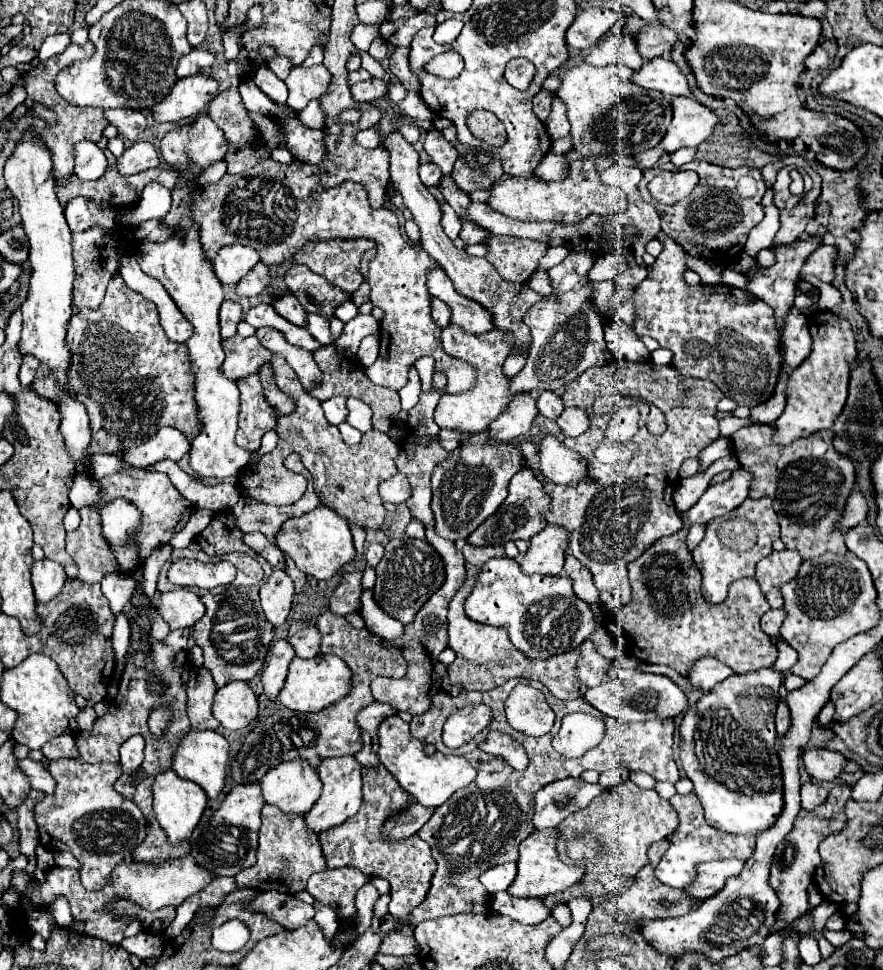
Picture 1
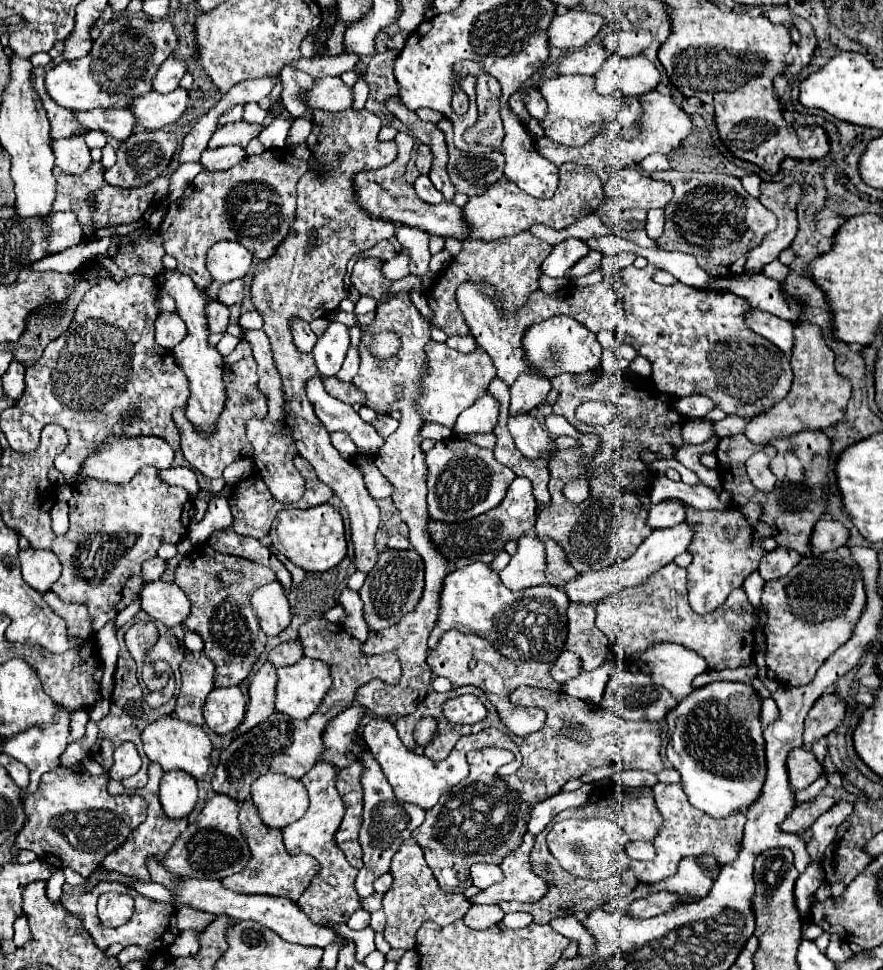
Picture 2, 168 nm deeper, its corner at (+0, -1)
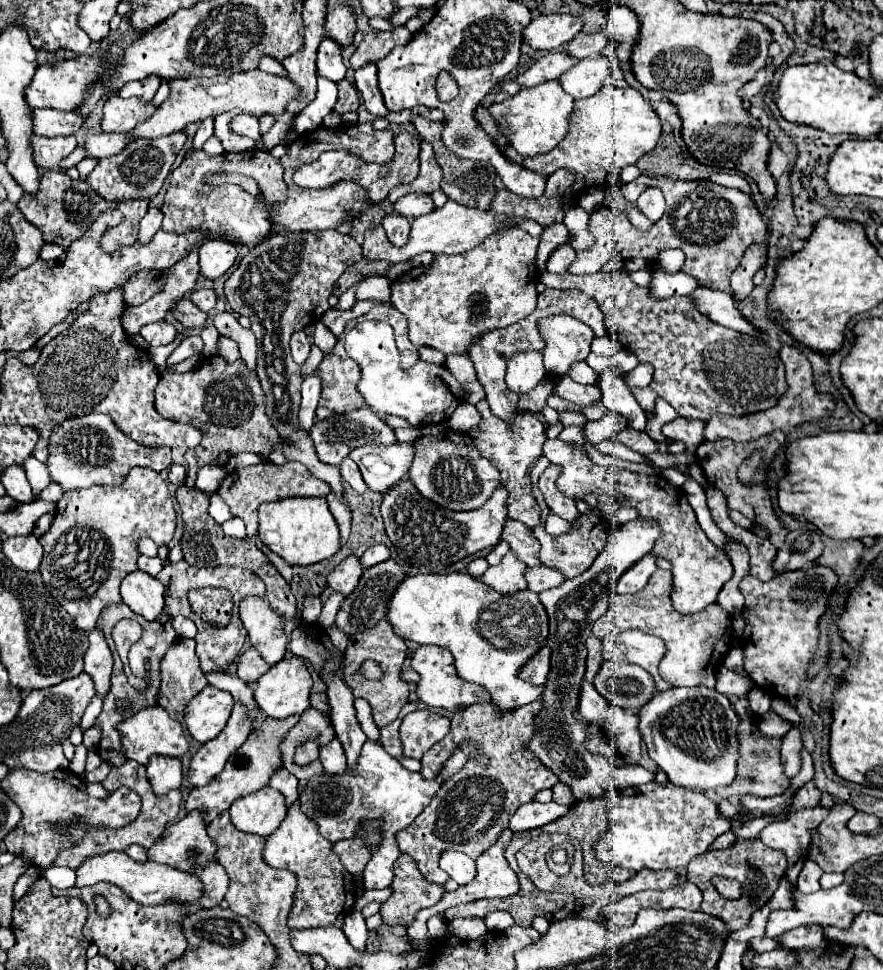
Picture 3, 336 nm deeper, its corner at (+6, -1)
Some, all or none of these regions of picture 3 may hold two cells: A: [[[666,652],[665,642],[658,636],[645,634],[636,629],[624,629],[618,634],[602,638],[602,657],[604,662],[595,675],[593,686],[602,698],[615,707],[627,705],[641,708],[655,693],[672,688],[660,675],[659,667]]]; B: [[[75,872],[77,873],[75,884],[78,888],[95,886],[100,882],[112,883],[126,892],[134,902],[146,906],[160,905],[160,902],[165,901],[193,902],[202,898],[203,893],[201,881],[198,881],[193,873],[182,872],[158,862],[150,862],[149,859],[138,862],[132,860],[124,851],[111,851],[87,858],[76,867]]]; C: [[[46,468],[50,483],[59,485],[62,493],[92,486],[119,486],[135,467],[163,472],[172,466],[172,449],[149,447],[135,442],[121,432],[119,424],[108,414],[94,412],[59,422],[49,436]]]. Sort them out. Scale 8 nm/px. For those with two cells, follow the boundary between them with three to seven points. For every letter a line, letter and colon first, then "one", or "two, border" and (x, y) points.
A: two, border (604, 661), (613, 659), (640, 665), (653, 679), (654, 686), (658, 690)
B: one
C: one

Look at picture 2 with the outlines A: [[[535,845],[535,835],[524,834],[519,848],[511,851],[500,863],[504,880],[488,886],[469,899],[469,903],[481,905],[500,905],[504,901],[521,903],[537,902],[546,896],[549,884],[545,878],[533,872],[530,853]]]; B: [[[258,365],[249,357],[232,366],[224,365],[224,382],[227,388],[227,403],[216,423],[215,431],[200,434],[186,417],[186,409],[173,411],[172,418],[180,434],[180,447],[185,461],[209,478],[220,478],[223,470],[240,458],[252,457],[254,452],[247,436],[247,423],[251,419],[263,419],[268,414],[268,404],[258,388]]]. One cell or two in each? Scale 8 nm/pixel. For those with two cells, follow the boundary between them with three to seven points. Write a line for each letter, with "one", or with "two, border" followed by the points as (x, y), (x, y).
A: one
B: one

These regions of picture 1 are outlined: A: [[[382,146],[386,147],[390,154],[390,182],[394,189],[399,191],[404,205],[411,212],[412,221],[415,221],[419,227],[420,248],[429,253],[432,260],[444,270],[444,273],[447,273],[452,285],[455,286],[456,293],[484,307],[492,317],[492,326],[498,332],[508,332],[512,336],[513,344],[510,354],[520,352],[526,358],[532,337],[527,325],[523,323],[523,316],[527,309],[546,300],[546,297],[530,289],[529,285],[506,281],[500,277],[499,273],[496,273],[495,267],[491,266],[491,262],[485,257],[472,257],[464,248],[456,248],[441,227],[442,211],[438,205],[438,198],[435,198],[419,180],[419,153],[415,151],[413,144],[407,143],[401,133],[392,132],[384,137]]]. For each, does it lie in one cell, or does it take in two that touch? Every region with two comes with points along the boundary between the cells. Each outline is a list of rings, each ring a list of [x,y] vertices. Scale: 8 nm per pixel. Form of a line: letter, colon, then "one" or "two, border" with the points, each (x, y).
A: one

